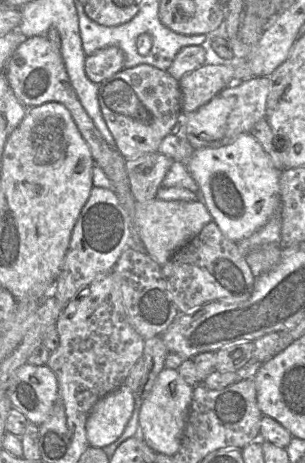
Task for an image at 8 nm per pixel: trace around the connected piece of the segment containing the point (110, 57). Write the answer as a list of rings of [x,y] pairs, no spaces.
[[[116,46],[101,48],[85,59],[85,72],[94,83],[110,78],[124,68],[125,56]]]

